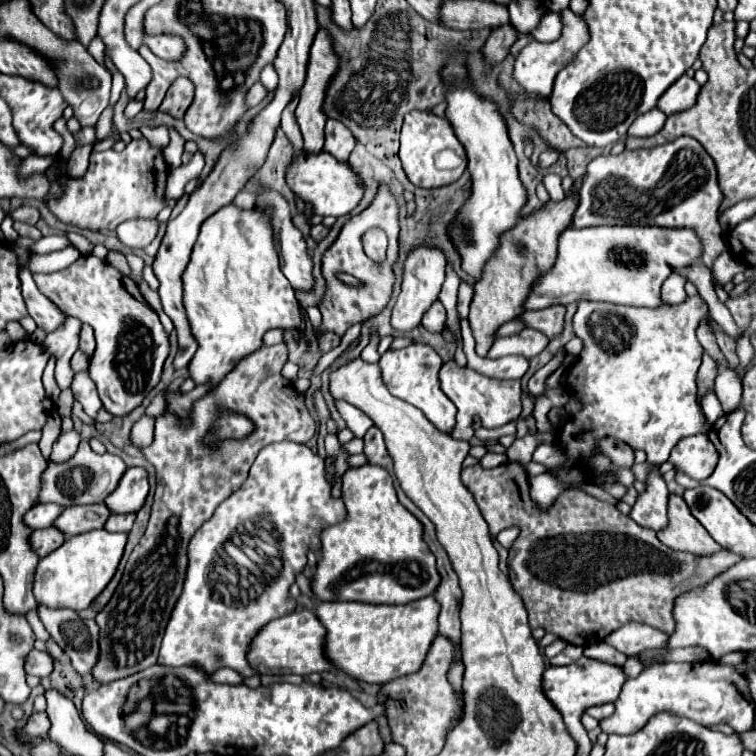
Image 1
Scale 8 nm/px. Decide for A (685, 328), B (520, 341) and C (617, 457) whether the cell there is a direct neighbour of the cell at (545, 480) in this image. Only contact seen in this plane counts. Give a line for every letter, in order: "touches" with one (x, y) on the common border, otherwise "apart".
A: touches (556, 477)
B: apart
C: apart

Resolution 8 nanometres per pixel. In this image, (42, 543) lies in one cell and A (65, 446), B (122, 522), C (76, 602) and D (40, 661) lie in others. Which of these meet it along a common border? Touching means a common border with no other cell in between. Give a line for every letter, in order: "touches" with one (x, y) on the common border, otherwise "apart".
A: apart
B: apart
C: touches (54, 549)
D: apart

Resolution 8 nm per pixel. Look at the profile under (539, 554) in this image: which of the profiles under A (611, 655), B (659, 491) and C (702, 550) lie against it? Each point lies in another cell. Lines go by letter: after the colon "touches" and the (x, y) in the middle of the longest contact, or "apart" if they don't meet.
A: touches (593, 643)
B: touches (642, 526)
C: touches (685, 551)

